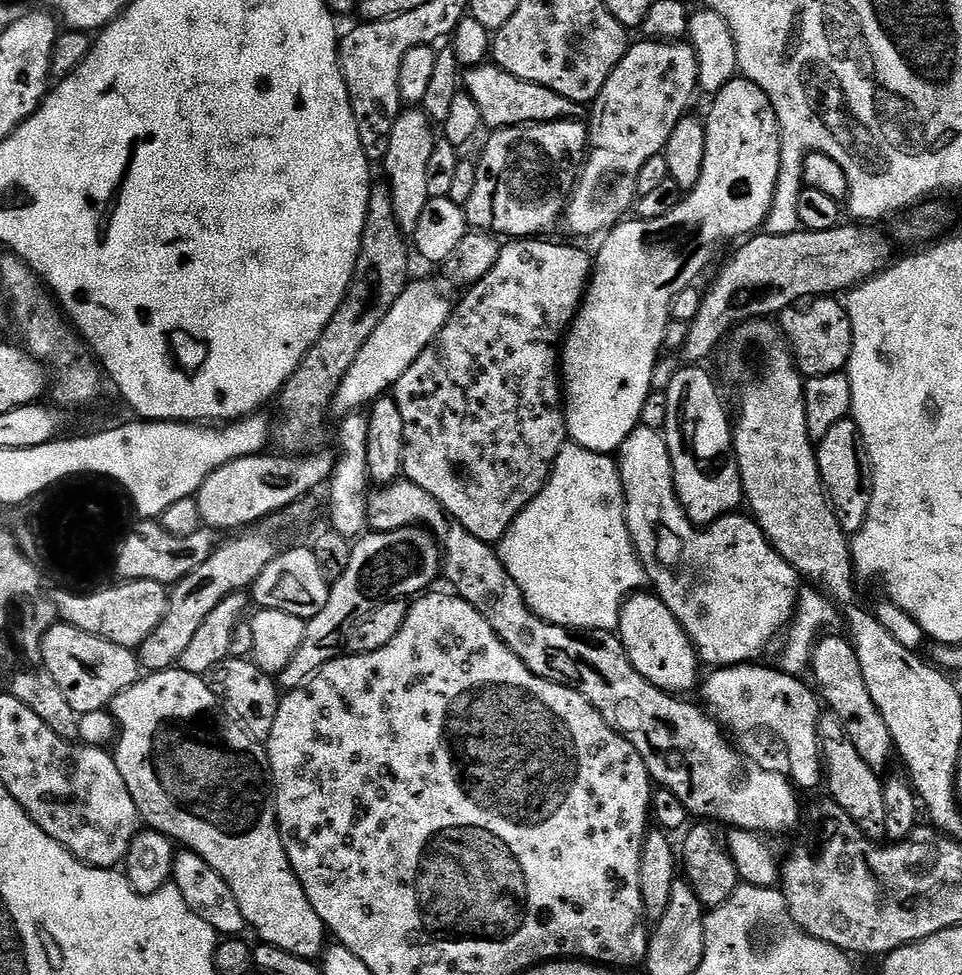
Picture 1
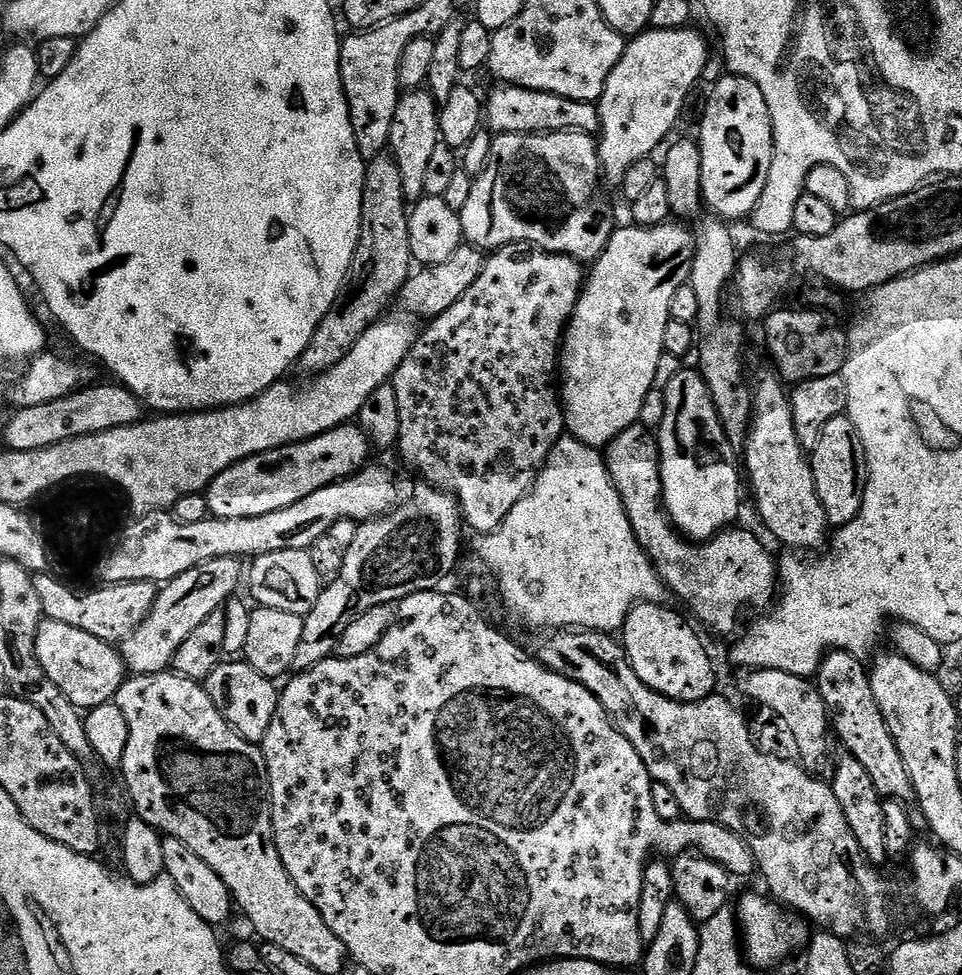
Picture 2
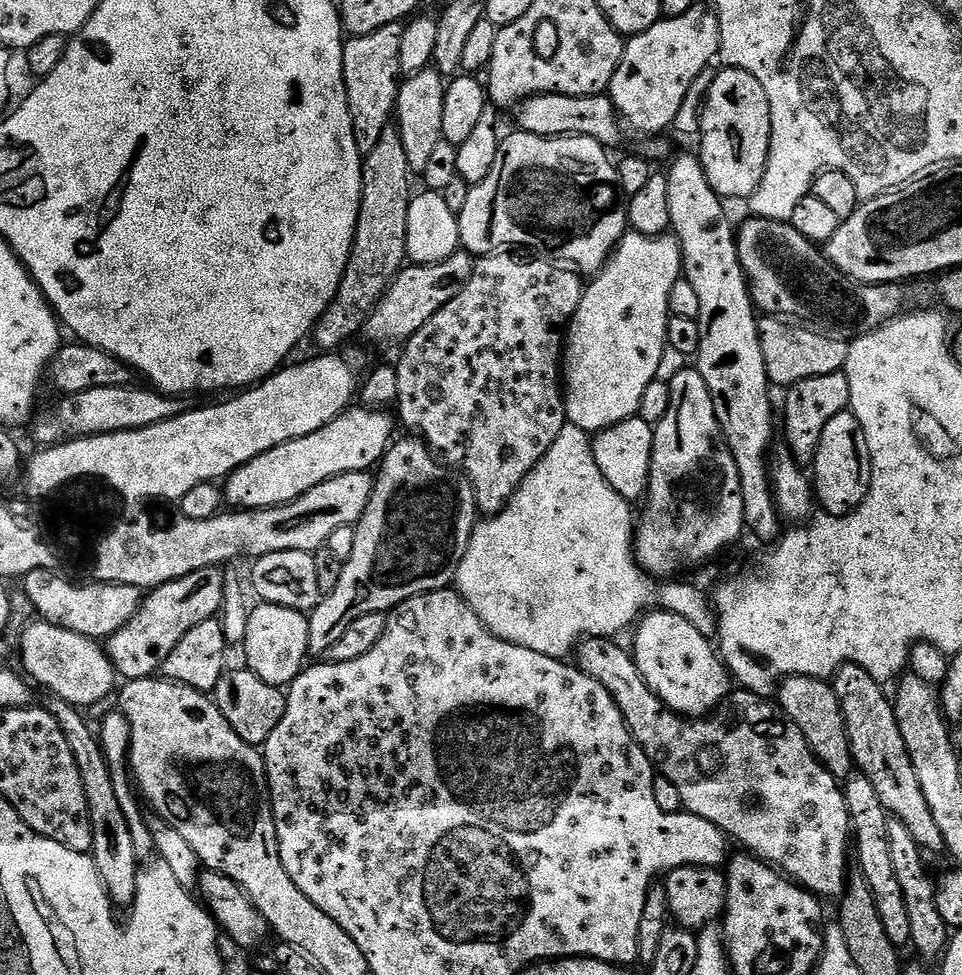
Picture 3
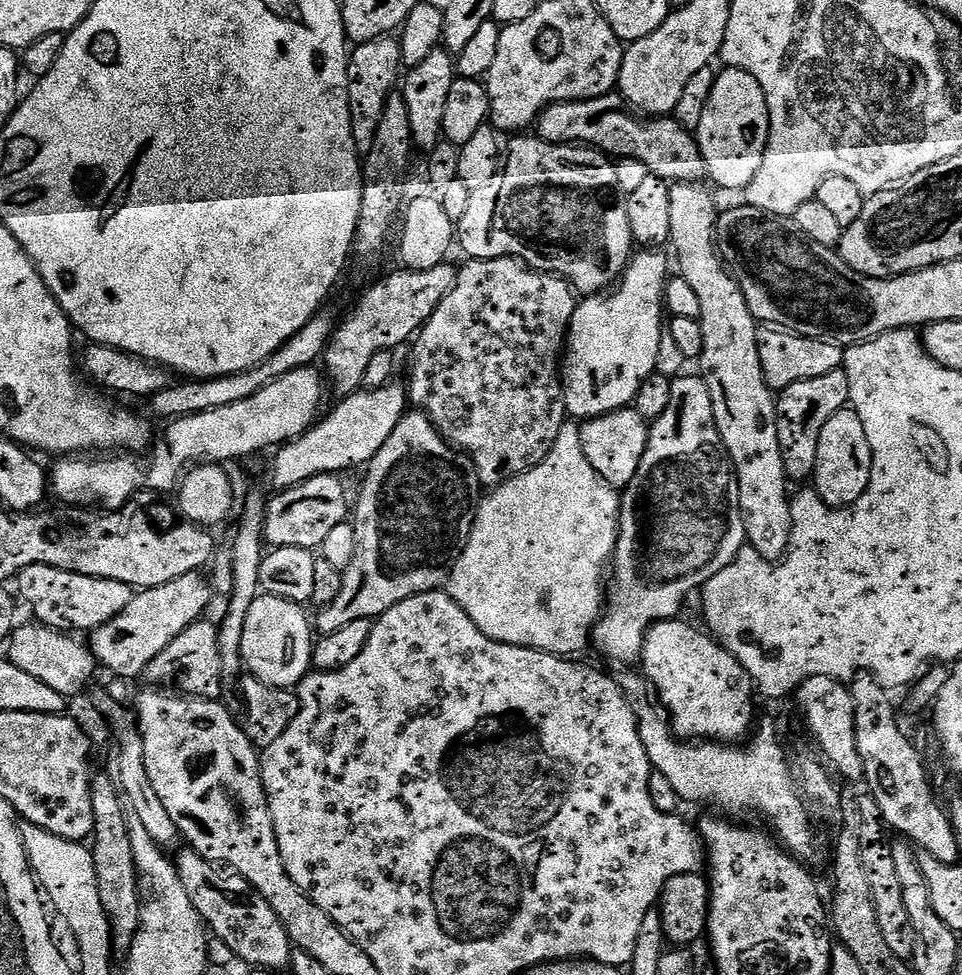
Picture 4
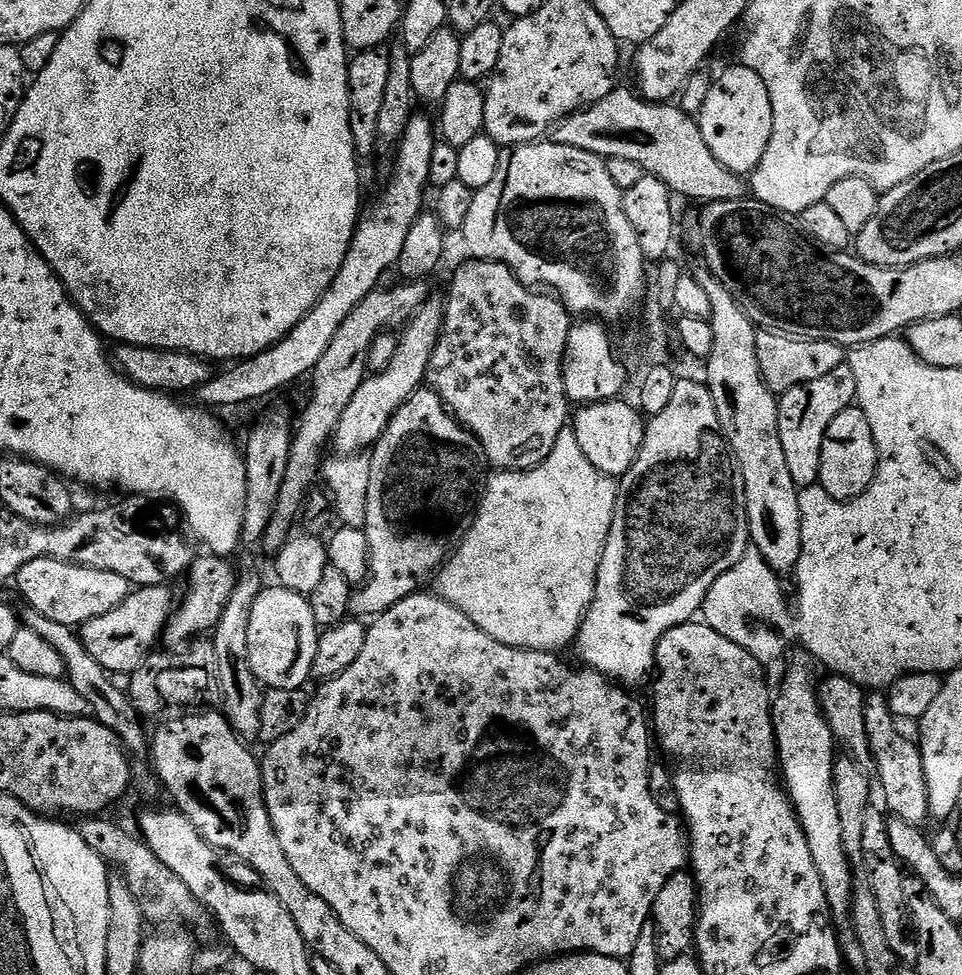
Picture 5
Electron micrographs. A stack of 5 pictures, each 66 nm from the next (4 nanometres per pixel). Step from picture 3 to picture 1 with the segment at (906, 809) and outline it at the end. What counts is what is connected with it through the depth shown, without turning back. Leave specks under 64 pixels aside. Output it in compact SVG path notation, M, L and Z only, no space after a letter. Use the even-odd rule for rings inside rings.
M821 635L812 645L810 676L816 679L815 691L826 705L827 711L836 715L838 721L842 722L846 737L850 738L850 742L858 750L859 757L876 773L883 773L883 768L894 760L890 730L886 730L886 718L878 714L878 706L874 706L870 690L866 690L866 678L862 678L862 666L858 666L858 654L851 639L847 635L828 635Z

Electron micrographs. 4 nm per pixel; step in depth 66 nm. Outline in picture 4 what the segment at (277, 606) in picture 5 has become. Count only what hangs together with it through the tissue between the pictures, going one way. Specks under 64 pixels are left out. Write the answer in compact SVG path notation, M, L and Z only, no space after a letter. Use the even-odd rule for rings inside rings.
M261 594L250 614L246 614L246 630L242 630L240 658L247 675L261 680L266 686L295 689L312 668L314 628L310 616L299 604L286 598Z

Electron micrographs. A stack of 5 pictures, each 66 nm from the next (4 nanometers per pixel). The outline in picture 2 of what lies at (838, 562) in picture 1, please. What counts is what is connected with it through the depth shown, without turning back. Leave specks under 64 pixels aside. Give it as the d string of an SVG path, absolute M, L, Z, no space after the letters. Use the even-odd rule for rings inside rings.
M775 371L764 372L757 380L755 377L754 411L748 439L742 448L742 462L746 467L747 483L748 480L752 483L752 492L756 495L756 508L760 511L760 520L788 547L785 549L816 548L824 539L824 543L829 539L830 525L826 518L826 510L818 498L818 490L814 486L810 456L798 442L798 434L794 428L790 392L785 381L781 380Z

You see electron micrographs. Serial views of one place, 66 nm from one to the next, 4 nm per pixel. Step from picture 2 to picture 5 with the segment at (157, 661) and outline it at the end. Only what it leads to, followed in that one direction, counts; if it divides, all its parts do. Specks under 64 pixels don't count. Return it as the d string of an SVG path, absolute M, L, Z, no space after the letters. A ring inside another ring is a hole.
M163 584L137 587L129 591L128 597L118 606L114 606L110 614L102 614L102 618L90 618L90 622L80 625L78 637L82 646L86 648L86 654L110 674L131 674L138 670L157 647L156 640L158 644L168 619L173 614L174 599L172 600L167 590Z

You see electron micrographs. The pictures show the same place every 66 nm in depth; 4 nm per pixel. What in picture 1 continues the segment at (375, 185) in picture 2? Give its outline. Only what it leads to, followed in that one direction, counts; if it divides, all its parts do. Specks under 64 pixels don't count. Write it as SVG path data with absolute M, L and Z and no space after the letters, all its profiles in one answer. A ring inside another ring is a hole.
M377 183L370 194L358 262L346 298L342 306L338 306L334 318L326 322L326 330L322 330L318 342L302 358L298 370L294 370L278 397L280 425L274 428L274 444L284 451L281 453L311 454L327 445L324 443L328 440L328 411L346 370L354 366L354 358L358 358L370 334L378 330L378 322L390 314L390 306L398 302L410 283L410 244L404 240L407 240L406 233L398 226L388 185Z

